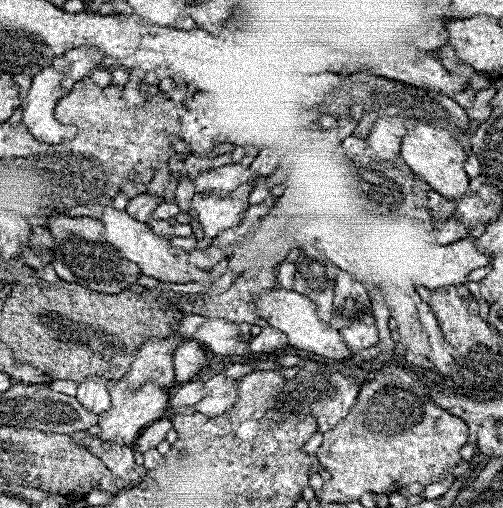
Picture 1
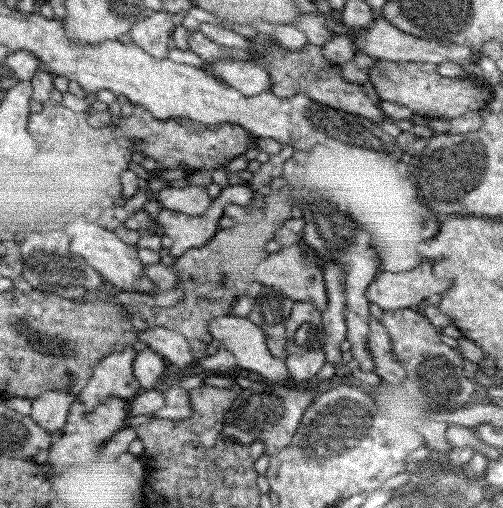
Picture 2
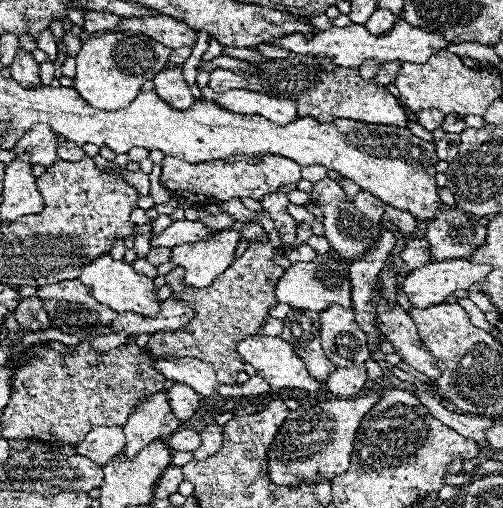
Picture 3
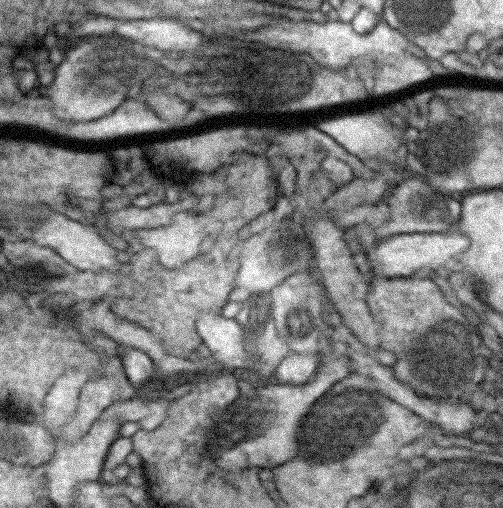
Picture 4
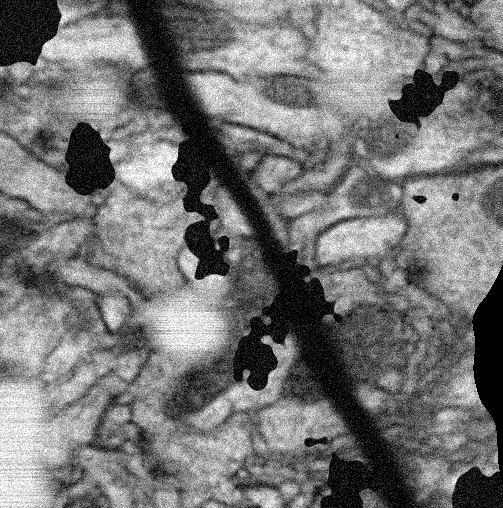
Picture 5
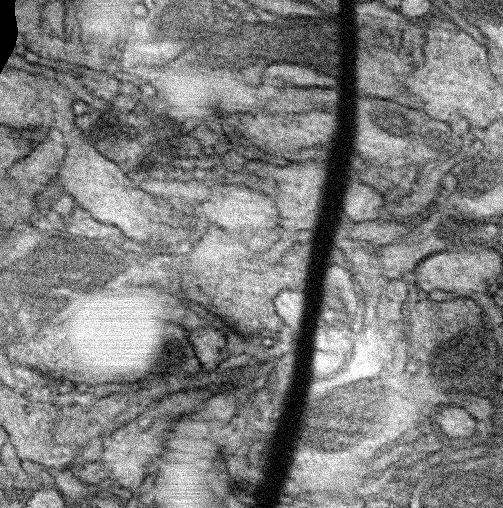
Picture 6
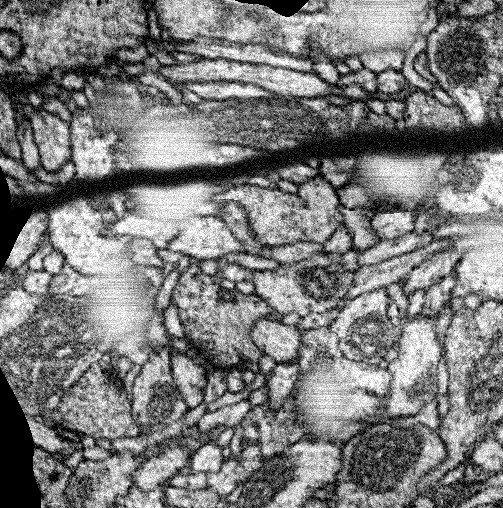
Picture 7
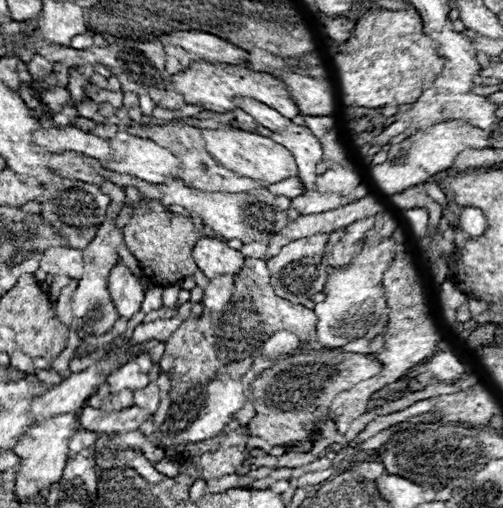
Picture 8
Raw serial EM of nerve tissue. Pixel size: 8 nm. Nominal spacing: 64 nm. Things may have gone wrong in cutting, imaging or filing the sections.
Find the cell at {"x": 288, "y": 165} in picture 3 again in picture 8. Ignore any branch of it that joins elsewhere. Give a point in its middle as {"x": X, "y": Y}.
{"x": 211, "y": 86}

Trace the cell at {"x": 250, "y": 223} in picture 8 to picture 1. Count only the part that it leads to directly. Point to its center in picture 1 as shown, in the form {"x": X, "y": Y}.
{"x": 332, "y": 236}

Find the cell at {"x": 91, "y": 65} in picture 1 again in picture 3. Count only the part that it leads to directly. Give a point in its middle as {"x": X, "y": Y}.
{"x": 40, "y": 144}

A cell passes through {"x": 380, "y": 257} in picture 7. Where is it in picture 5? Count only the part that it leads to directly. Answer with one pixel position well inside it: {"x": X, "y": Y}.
{"x": 294, "y": 206}

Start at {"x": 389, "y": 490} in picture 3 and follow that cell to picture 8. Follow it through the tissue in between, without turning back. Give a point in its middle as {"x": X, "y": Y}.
{"x": 285, "y": 396}

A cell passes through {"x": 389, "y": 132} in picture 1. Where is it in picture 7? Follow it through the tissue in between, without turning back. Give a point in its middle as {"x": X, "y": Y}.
{"x": 391, "y": 222}

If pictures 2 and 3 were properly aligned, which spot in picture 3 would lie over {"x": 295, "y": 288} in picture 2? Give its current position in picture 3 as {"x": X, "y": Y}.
{"x": 324, "y": 303}

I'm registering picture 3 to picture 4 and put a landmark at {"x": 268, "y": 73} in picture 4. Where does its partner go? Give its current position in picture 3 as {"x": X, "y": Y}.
{"x": 274, "y": 72}

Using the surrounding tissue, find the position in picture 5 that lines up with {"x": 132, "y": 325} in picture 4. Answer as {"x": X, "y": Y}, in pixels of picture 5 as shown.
{"x": 110, "y": 273}

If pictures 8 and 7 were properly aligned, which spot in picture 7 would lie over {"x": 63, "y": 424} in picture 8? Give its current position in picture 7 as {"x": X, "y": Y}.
{"x": 150, "y": 499}

